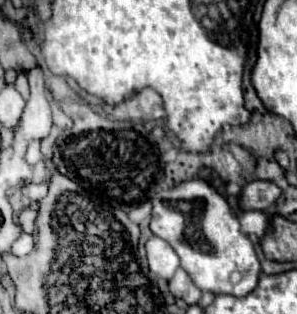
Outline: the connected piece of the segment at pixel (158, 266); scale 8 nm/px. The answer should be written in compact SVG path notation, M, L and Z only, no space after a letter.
M151 236L145 244L145 252L147 252L151 272L155 272L163 280L173 278L175 270L179 268L179 256L165 240Z

